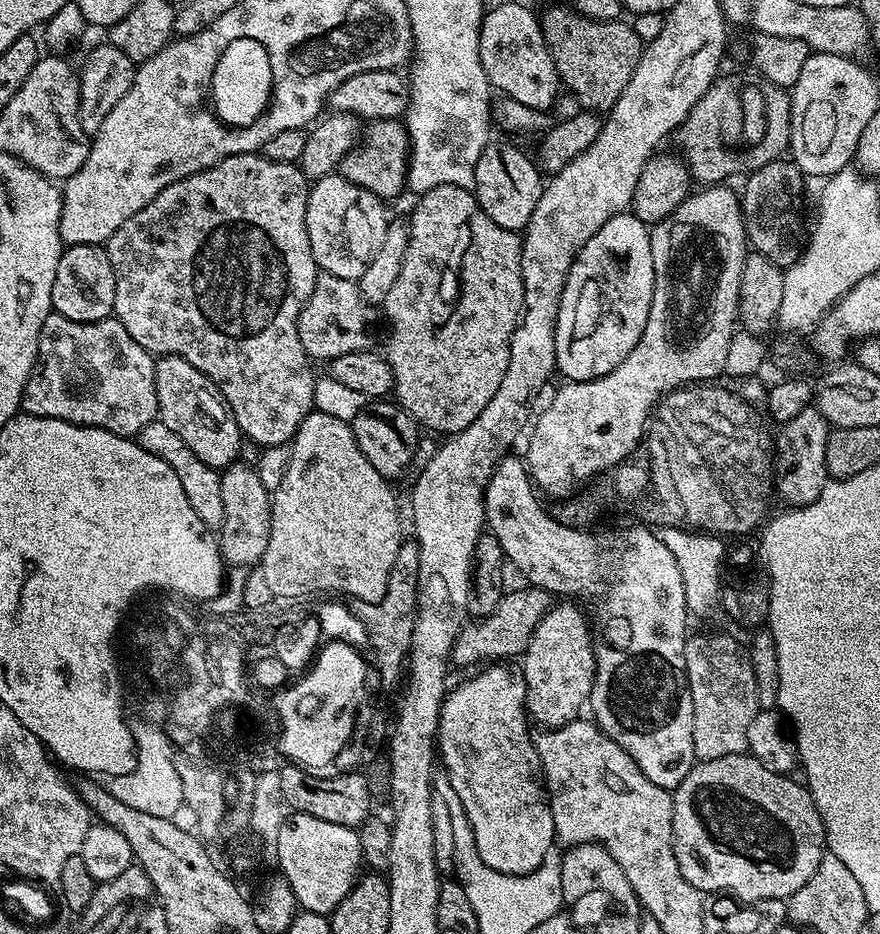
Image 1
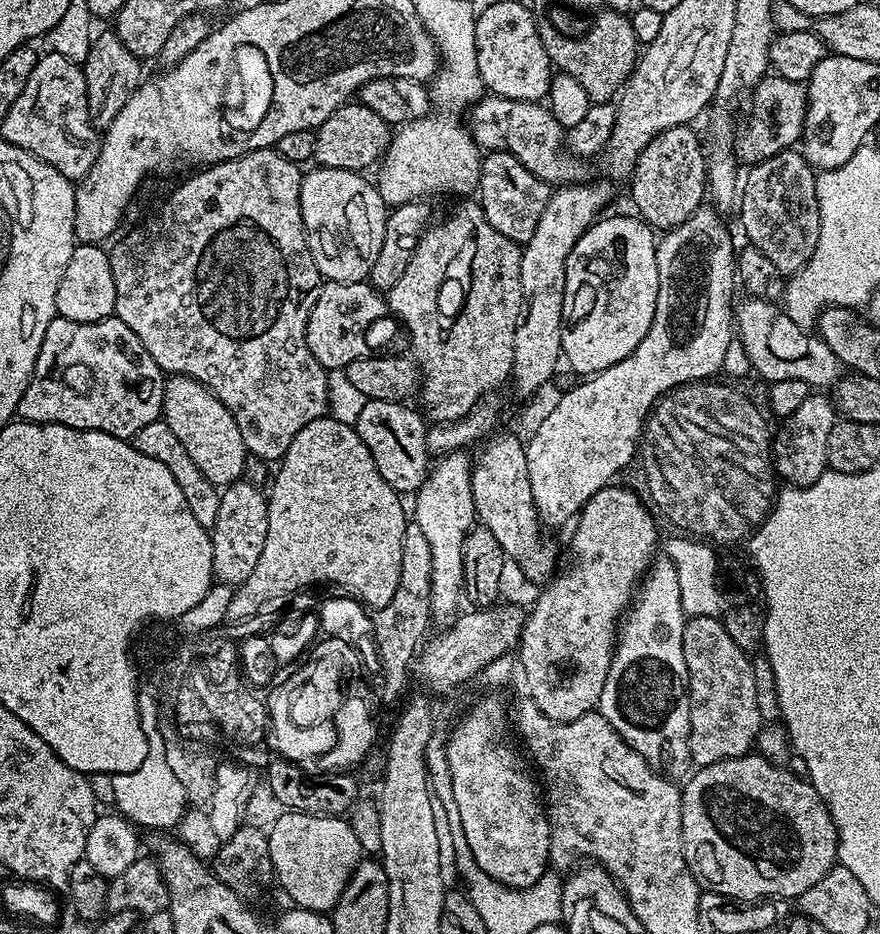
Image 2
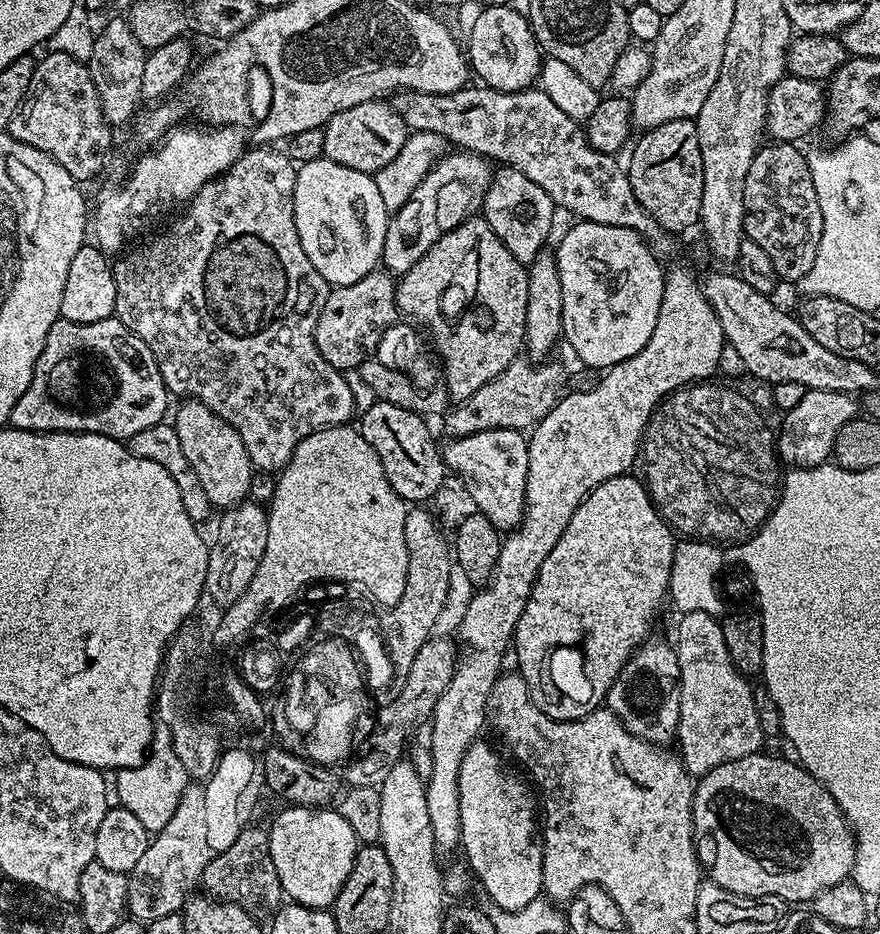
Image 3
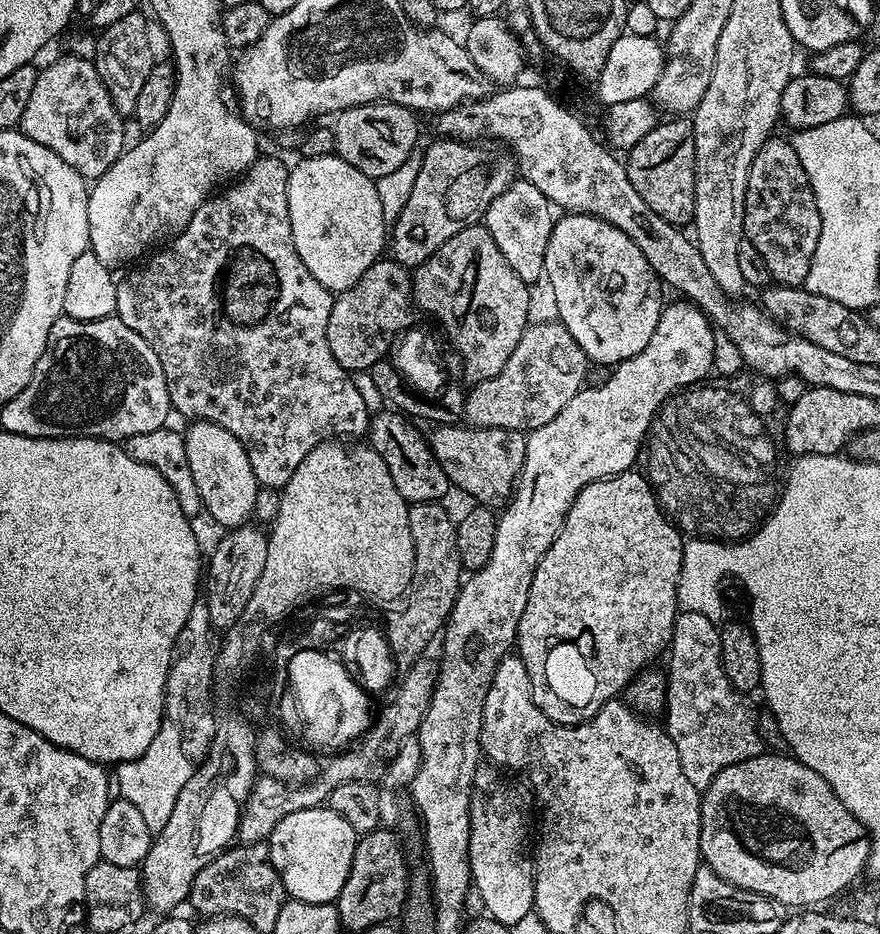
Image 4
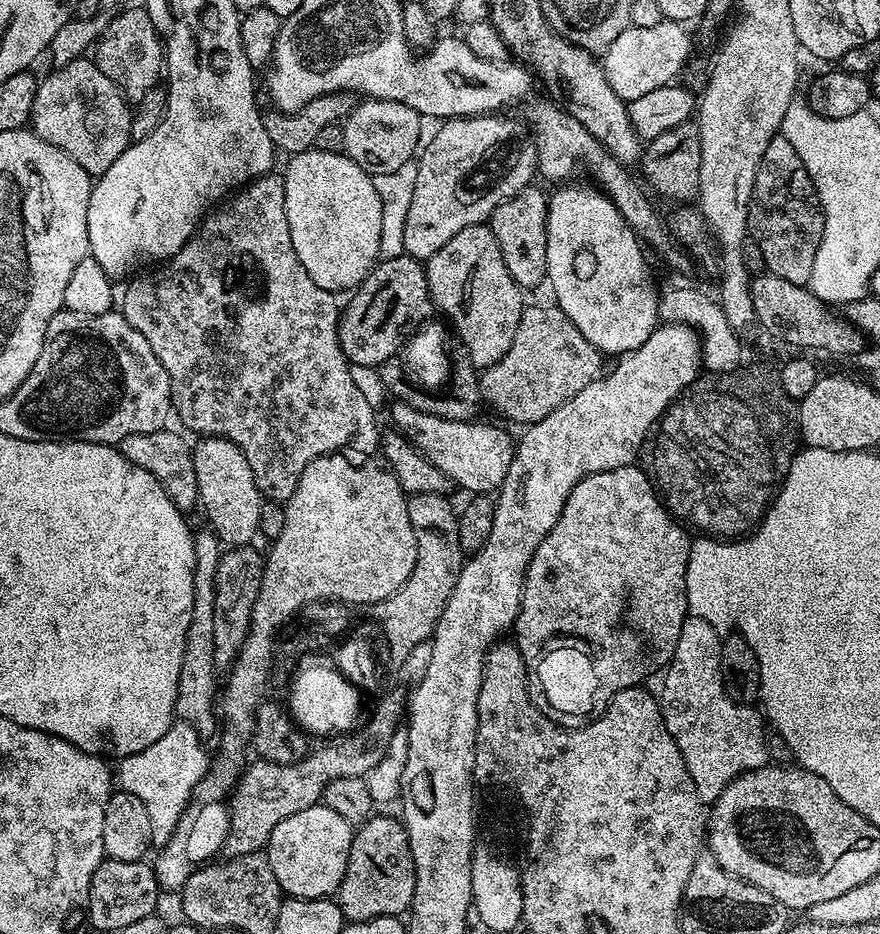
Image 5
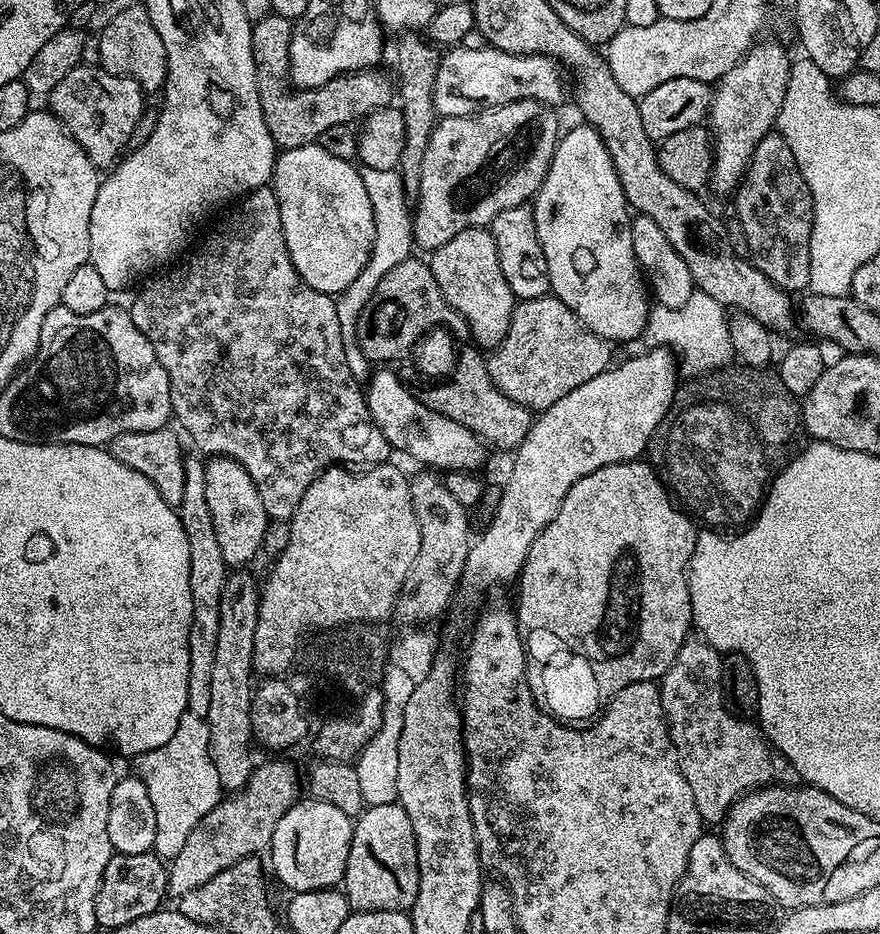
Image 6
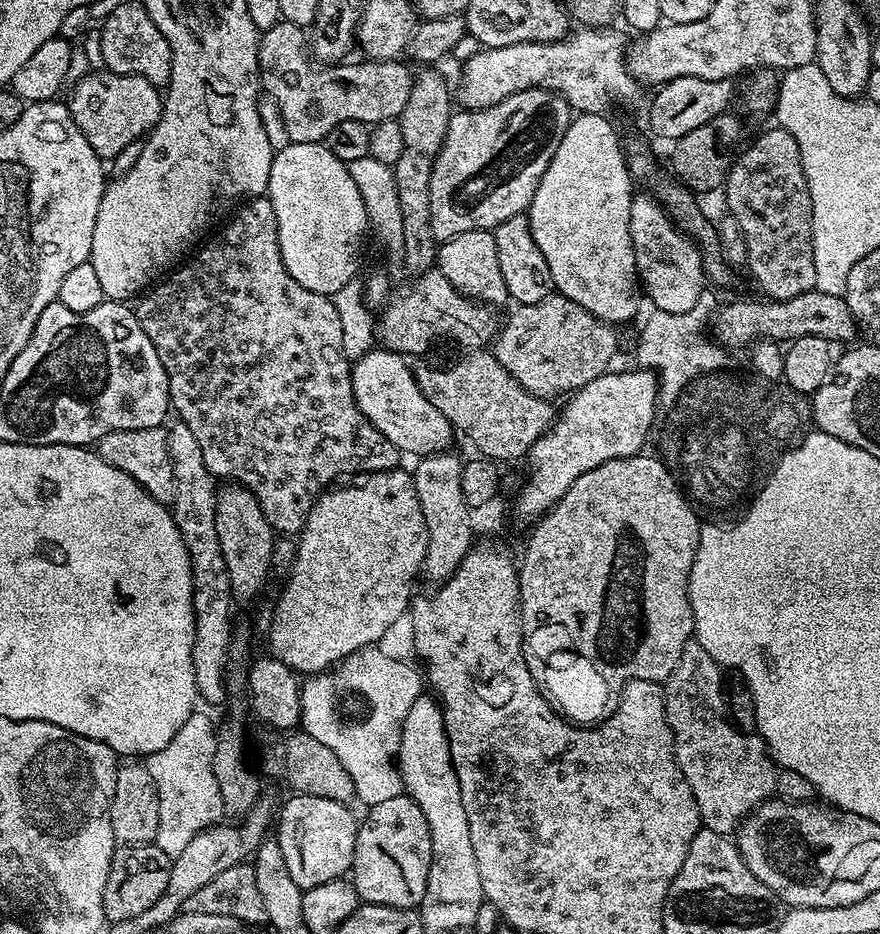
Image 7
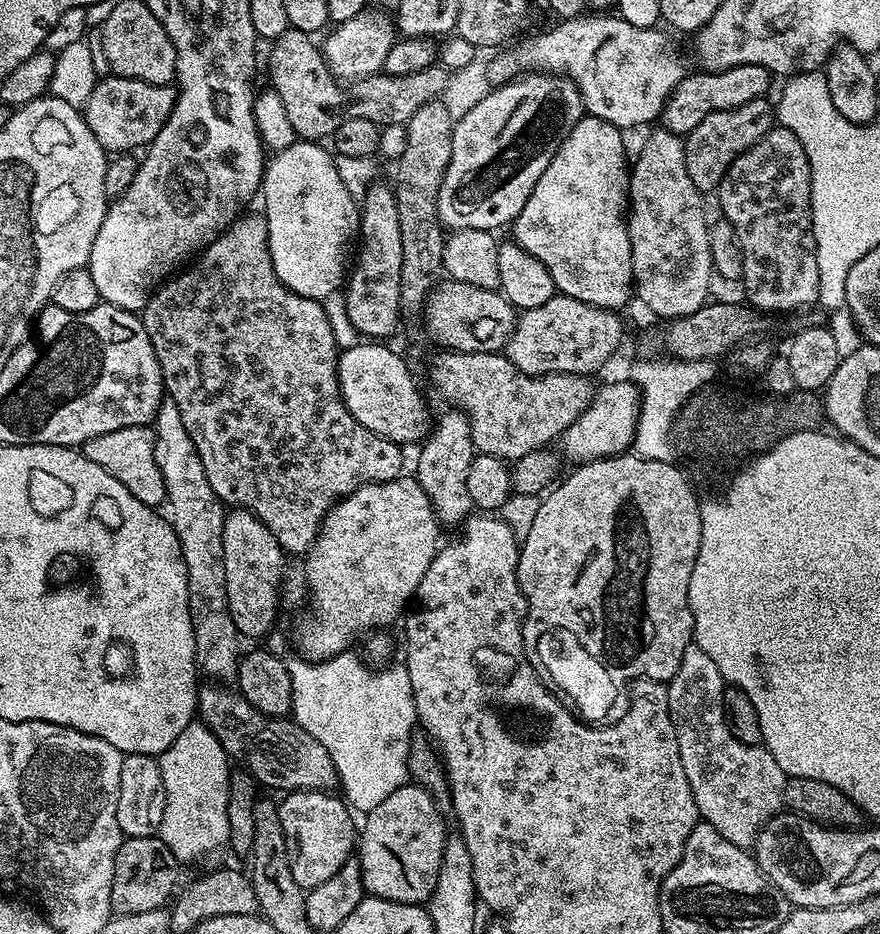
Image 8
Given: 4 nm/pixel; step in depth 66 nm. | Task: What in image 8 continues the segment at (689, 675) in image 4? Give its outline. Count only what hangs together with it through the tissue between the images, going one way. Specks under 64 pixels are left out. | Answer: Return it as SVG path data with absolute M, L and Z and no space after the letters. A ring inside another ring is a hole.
M691 643L682 654L682 662L676 675L666 684L668 690L668 709L672 725L678 738L678 754L682 758L682 770L686 770L686 782L690 782L690 790L694 794L694 802L700 811L700 820L714 826L726 842L734 842L734 846L748 850L755 845L756 835L760 829L785 807L784 782L785 774L782 766L774 762L774 754L760 744L743 744L734 738L728 728L728 717L724 715L724 690L726 681L704 651Z

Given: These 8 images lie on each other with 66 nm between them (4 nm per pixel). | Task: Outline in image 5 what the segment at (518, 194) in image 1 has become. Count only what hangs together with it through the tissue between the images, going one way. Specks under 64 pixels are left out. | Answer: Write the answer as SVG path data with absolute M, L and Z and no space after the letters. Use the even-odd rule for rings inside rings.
M537 186L522 189L514 198L502 202L492 211L490 227L502 250L502 262L510 270L510 278L525 290L536 288L548 279L546 262L546 226L548 225L548 196Z

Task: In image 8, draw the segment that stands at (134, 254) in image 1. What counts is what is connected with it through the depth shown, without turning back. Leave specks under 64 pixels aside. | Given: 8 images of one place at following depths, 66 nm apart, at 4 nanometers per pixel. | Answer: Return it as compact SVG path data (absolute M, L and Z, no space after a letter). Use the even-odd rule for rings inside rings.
M263 215L237 216L225 232L221 232L207 248L203 249L195 263L188 267L175 278L161 284L148 297L148 304L142 309L144 329L158 358L167 399L172 400L174 406L178 406L178 411L182 414L182 426L186 426L186 434L190 434L190 442L194 442L198 458L202 458L202 470L206 470L206 478L222 503L254 513L268 527L270 534L278 538L282 546L289 546L288 544L311 546L316 541L316 533L320 531L320 523L324 521L324 516L338 501L361 488L363 484L394 480L405 471L404 456L400 453L403 452L401 445L366 430L366 426L362 426L362 422L358 422L354 414L350 414L340 393L340 379L336 373L338 349L334 330L330 330L330 318L326 318L326 310L321 301L311 300L302 294L294 294L294 290L287 288L278 278L274 262L270 258L268 223Z

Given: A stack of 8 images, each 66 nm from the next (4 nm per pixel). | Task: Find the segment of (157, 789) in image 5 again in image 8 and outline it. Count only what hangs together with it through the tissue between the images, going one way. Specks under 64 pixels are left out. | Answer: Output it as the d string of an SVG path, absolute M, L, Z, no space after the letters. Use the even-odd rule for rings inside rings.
M193 722L174 738L174 742L158 757L164 783L164 813L158 833L170 846L177 861L196 860L222 849L228 843L228 778L230 757L215 734L202 722Z

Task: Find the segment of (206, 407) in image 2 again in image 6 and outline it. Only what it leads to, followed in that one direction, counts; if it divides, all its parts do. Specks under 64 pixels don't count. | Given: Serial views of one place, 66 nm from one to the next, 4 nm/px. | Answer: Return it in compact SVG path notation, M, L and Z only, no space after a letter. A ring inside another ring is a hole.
M214 456L205 463L206 472L206 506L210 506L210 522L214 522L214 534L218 537L218 546L222 549L222 558L228 563L229 569L240 570L257 555L261 555L263 535L269 523L266 506L262 506L262 498L258 498L258 486L246 474L246 470L229 456Z

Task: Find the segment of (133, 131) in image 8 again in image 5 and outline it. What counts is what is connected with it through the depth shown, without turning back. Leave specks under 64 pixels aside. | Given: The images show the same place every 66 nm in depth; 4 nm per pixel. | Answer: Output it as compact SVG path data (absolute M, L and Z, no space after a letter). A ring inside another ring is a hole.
M81 58L49 73L36 86L31 131L52 146L58 146L58 150L70 154L70 158L74 158L89 176L95 178L106 174L106 170L114 166L118 154L127 150L132 140L129 101L124 99L117 84L102 74L95 59Z

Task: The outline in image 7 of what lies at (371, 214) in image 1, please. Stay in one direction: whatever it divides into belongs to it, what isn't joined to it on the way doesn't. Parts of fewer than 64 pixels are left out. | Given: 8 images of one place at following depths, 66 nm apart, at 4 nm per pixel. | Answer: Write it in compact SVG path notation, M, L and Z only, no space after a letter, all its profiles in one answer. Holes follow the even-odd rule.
M285 143L285 148L275 153L270 166L270 182L266 199L272 203L274 218L278 222L278 242L282 250L282 262L290 270L290 278L306 290L314 290L323 296L332 296L346 282L357 279L360 255L364 252L364 239L370 236L370 225L362 194L350 178L345 161L334 158L327 146L318 144Z

